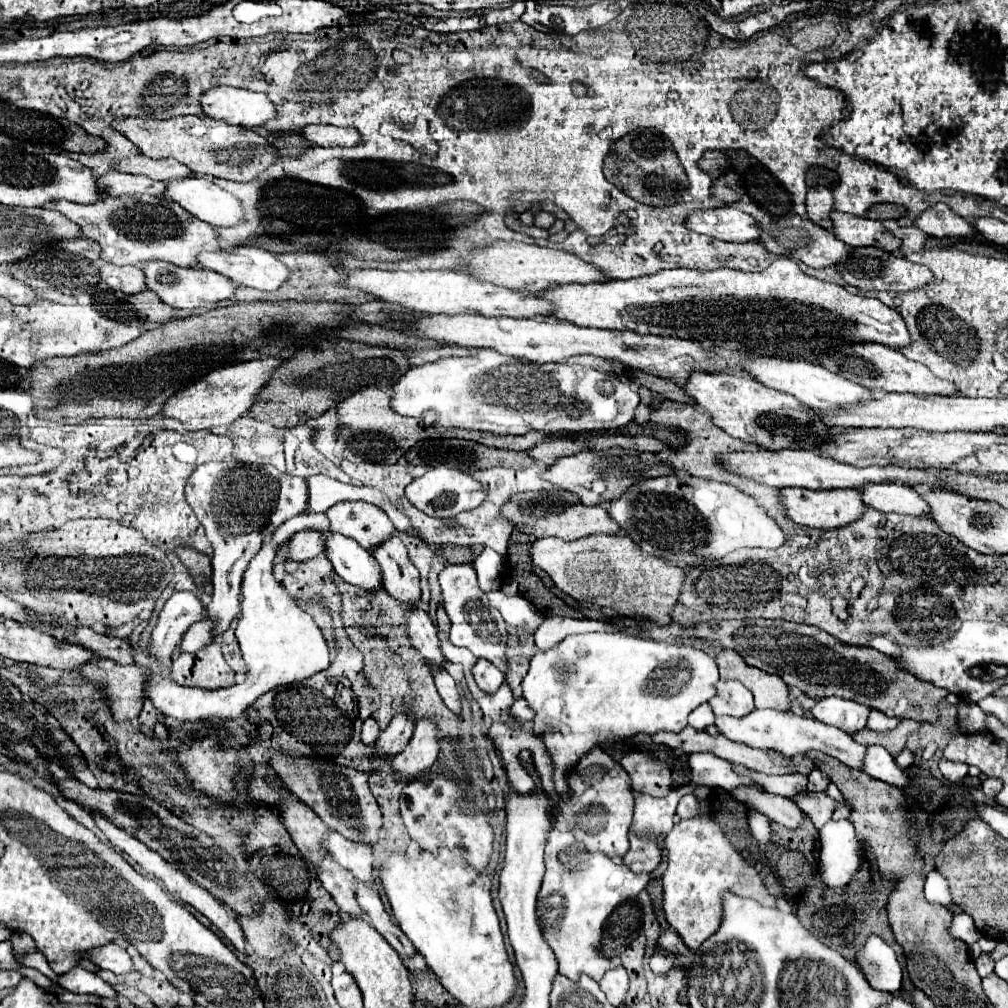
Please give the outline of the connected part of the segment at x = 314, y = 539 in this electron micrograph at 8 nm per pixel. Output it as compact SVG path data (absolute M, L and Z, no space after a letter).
M303 530L301 534L295 534L291 538L287 560L305 562L321 552L325 552L325 538L321 538L321 534L317 534L317 530Z

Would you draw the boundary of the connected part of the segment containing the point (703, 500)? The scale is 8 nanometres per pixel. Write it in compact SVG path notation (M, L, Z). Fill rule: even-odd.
M685 474L649 478L629 486L621 498L601 502L601 506L641 550L677 566L719 560L739 548L779 548L785 542L785 532L751 496L709 478Z

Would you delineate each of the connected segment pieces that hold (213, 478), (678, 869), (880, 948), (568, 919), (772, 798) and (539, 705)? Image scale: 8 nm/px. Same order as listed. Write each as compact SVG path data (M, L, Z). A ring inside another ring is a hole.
M237 460L209 462L197 466L185 486L185 498L207 532L213 546L213 586L215 592L207 606L209 618L215 622L215 638L223 634L239 612L241 578L245 566L261 542L277 528L285 518L301 514L307 506L307 484L303 478L295 478L279 472L275 466L257 466Z
M713 818L679 820L665 836L669 866L663 874L665 918L679 932L683 942L697 950L721 924L721 892L753 898L763 906L775 906L775 898L763 886L755 866L747 864L725 838Z
M871 936L865 942L863 950L857 954L857 962L867 982L875 990L895 994L901 988L901 974L903 974L901 964L897 962L893 948L879 936Z
M577 846L577 850L569 850L569 862L561 862L561 858L553 858L553 866L549 866L549 870L553 870L553 874L549 874L549 878L543 878L543 886L537 898L537 922L543 930L545 942L555 954L555 960L559 964L559 974L567 976L569 980L577 980L581 974L587 974L589 978L599 982L609 968L617 966L615 962L611 962L611 958L601 954L603 926L611 916L611 912L623 900L635 898L647 886L650 875L633 874L627 866L611 862L601 852L587 852L585 846Z
M737 788L731 792L739 802L745 802L749 806L755 806L759 812L767 814L773 822L785 826L785 828L799 828L803 820L807 818L805 812L801 812L789 798L777 796L777 794L763 794L755 788Z
M591 632L567 636L555 648L537 652L531 658L527 676L523 678L523 698L535 710L535 736L543 738L545 750L553 762L553 784L555 794L565 800L569 798L567 776L569 770L589 754L595 746L609 740L623 740L635 734L657 734L657 732L681 732L687 726L687 716L701 704L715 696L715 682L719 670L715 660L693 646L677 646L665 642L643 640L623 632Z

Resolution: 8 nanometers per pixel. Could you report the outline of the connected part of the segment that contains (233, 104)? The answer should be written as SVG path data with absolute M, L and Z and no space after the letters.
M219 86L201 96L203 114L229 124L253 128L277 116L275 104L261 92Z

